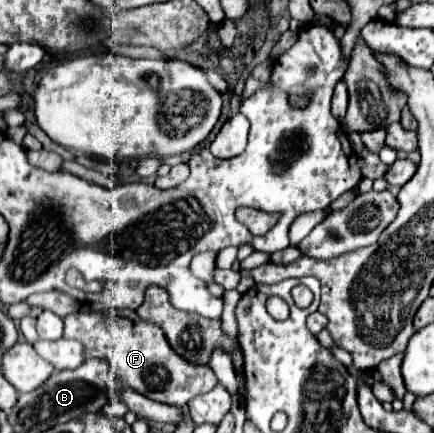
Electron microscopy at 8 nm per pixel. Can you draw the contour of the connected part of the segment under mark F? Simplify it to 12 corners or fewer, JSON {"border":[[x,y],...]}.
{"border":[[76,311],[64,337],[118,379],[182,407],[218,383],[156,323]]}

